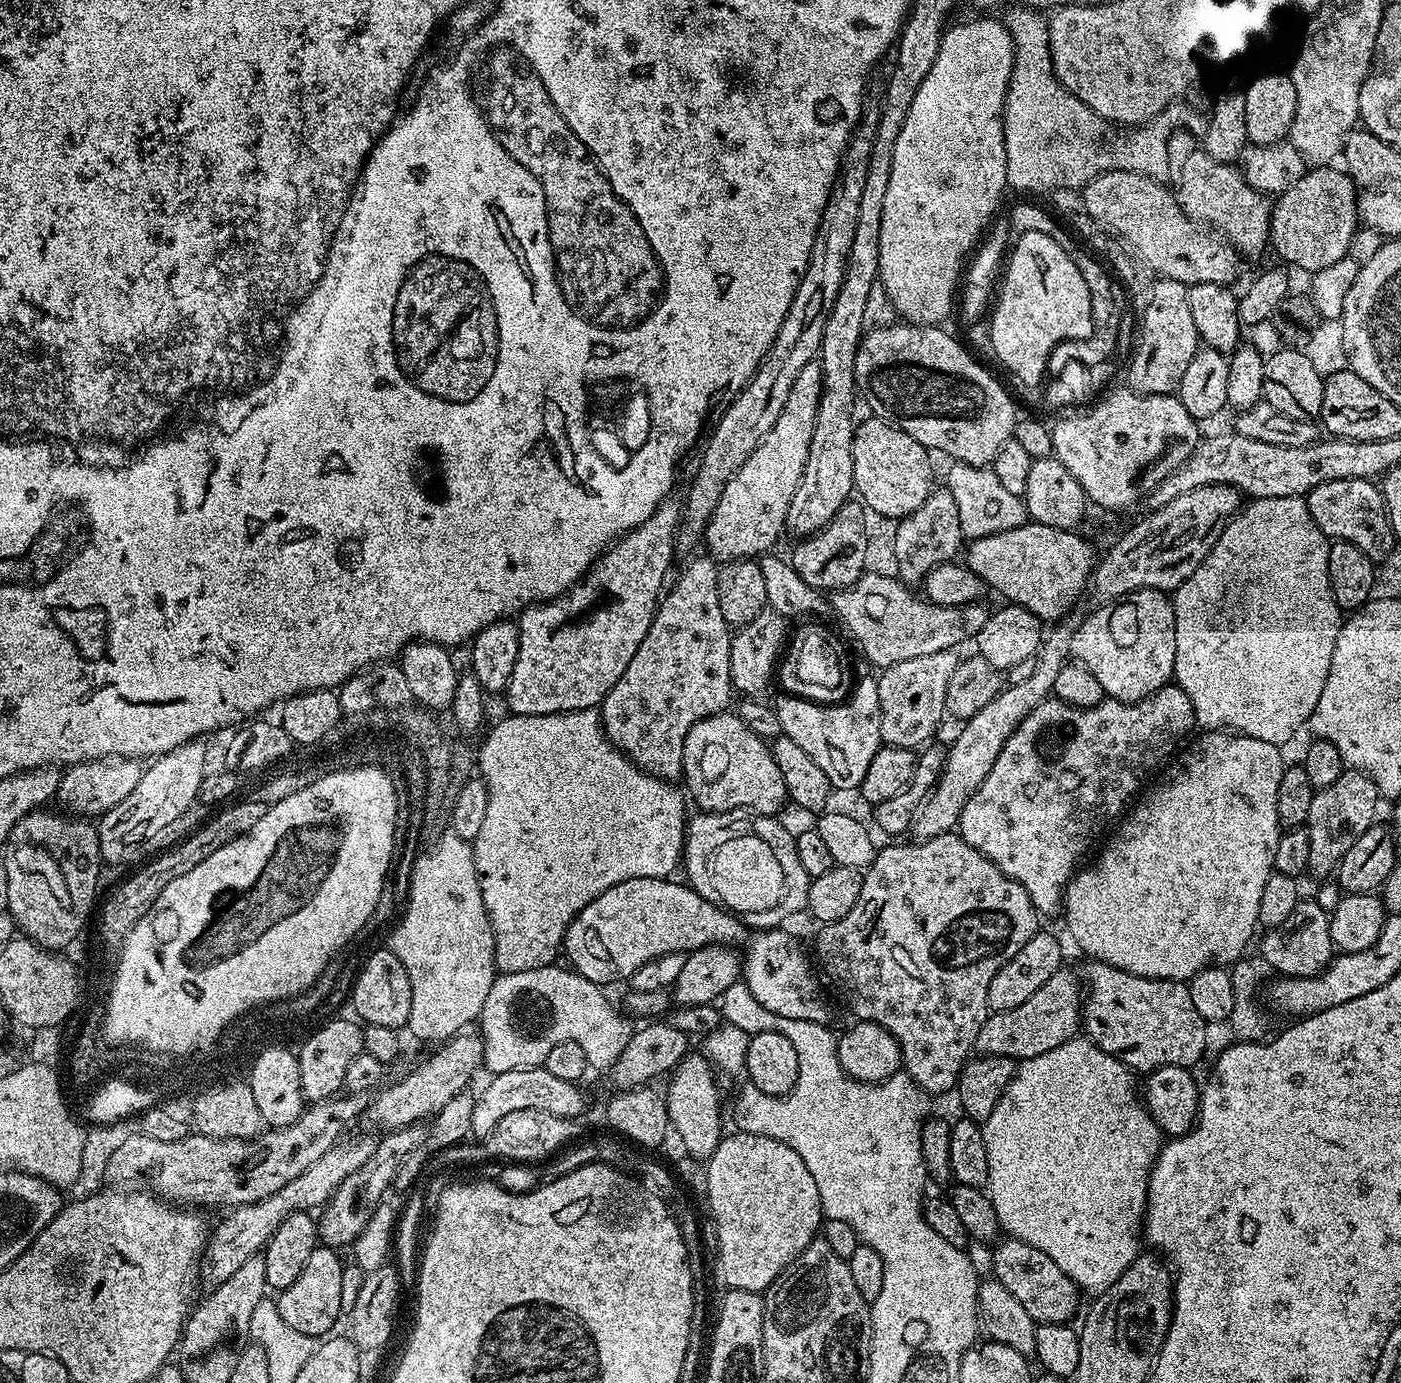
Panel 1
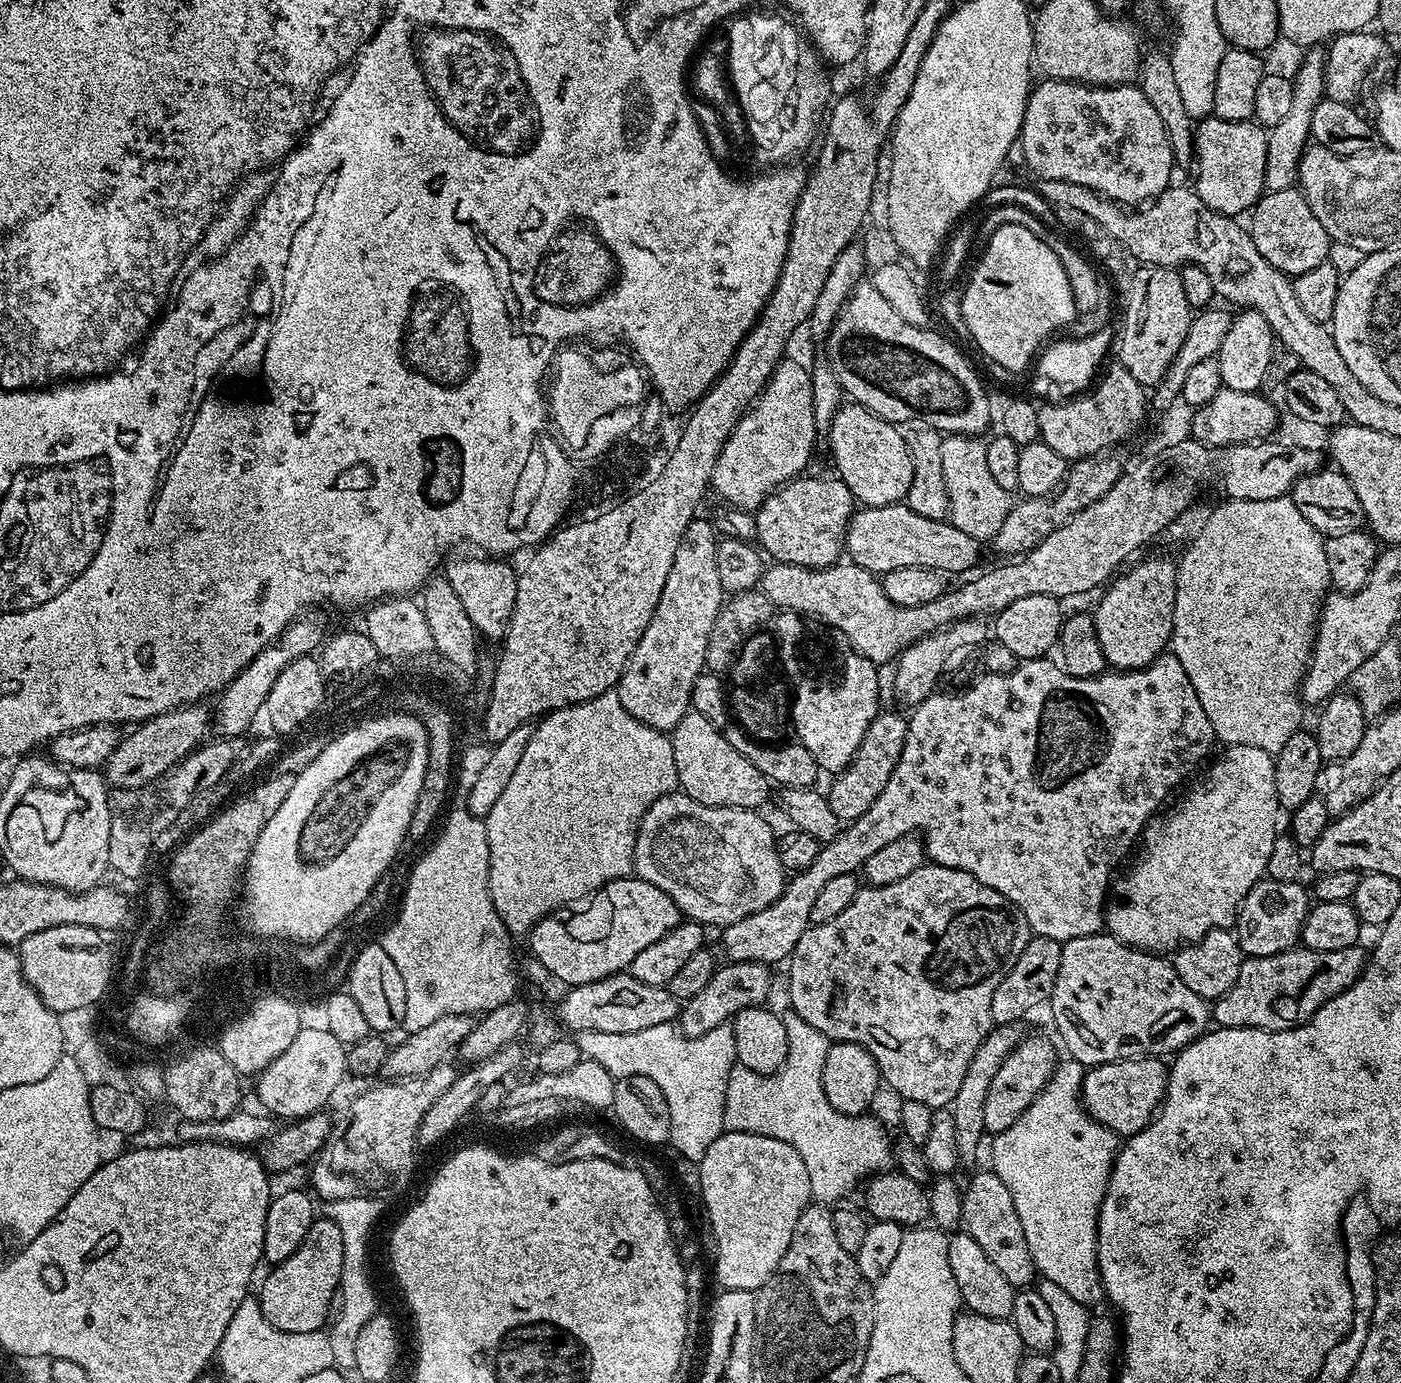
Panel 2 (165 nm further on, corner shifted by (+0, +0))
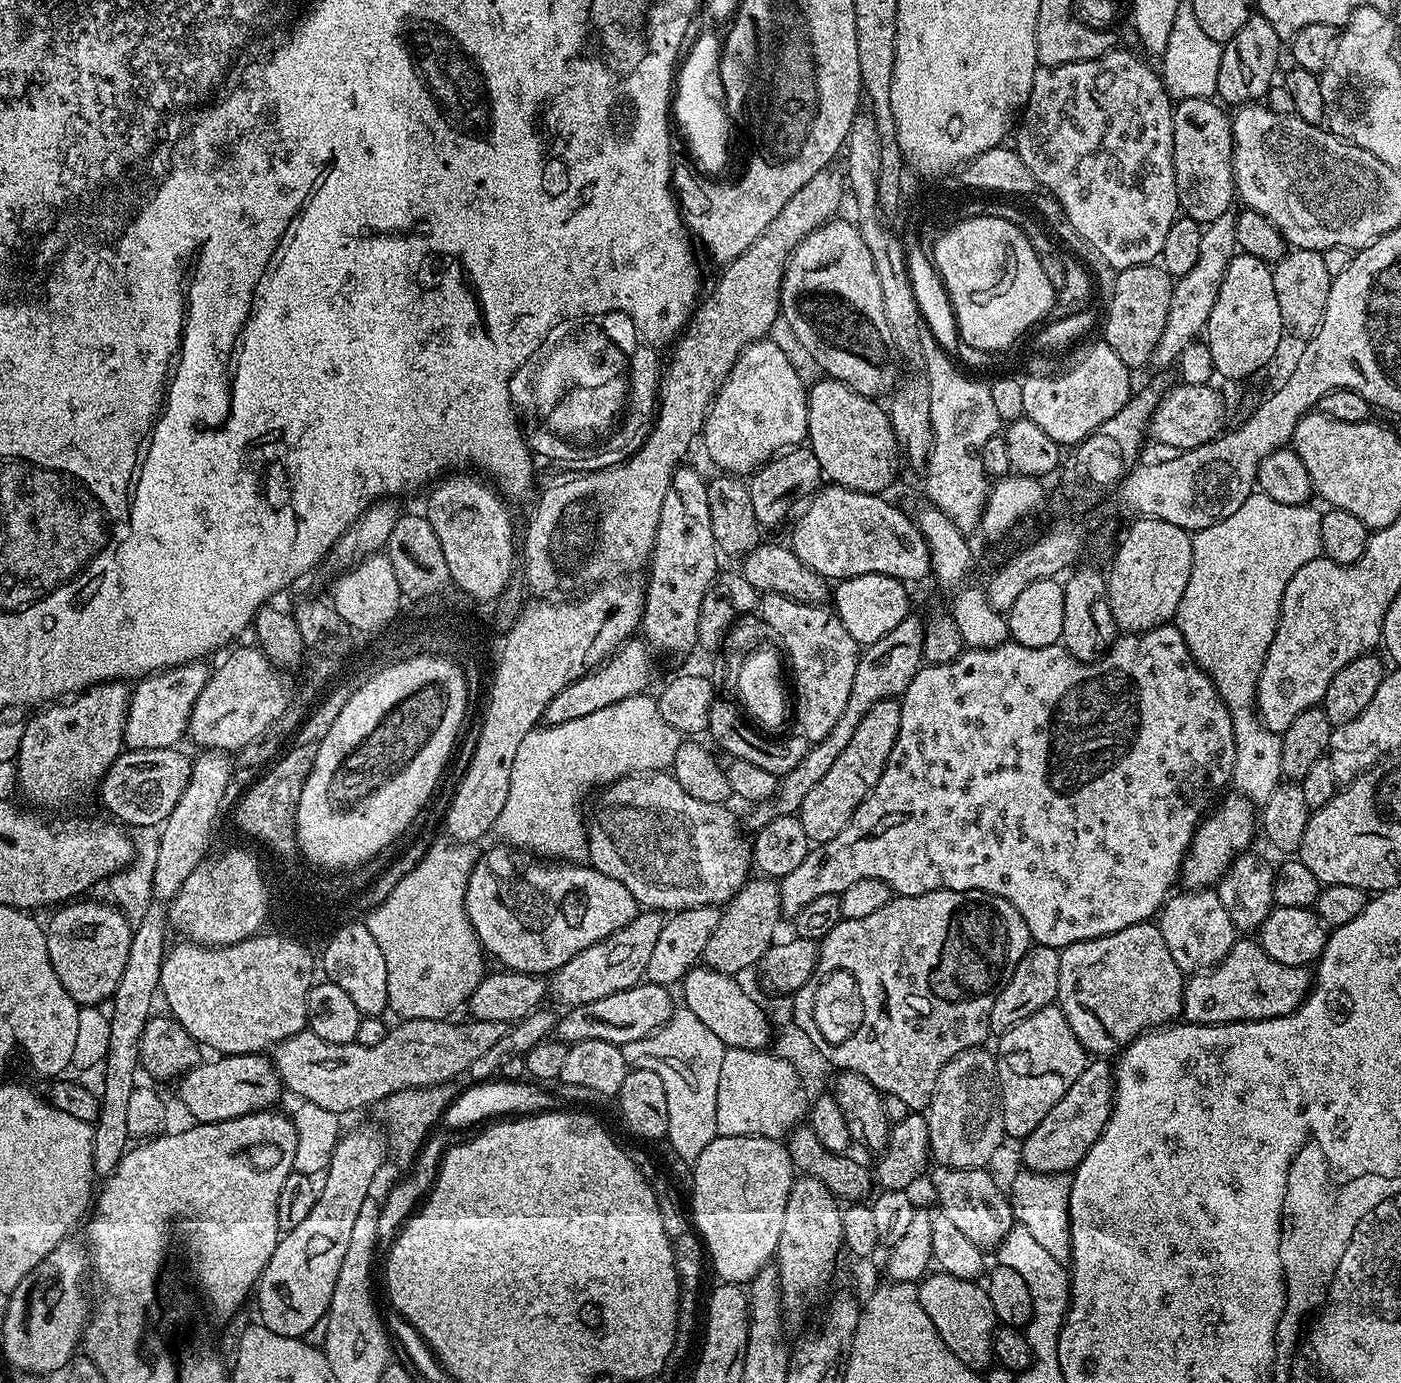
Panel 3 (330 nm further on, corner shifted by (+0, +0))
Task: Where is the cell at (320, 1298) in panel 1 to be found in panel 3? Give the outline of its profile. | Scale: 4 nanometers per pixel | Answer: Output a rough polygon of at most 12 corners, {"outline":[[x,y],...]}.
{"outline":[[340,1136],[314,1210],[283,1233],[254,1301],[304,1338],[327,1317],[350,1233],[390,1152]]}

